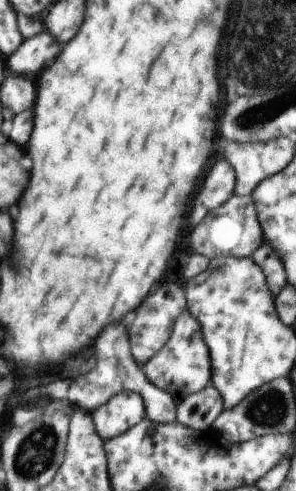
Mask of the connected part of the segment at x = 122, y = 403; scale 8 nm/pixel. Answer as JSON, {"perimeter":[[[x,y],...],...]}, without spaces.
{"perimeter":[[[133,391],[113,395],[105,405],[91,412],[95,431],[103,441],[109,441],[146,417],[143,397]]]}

